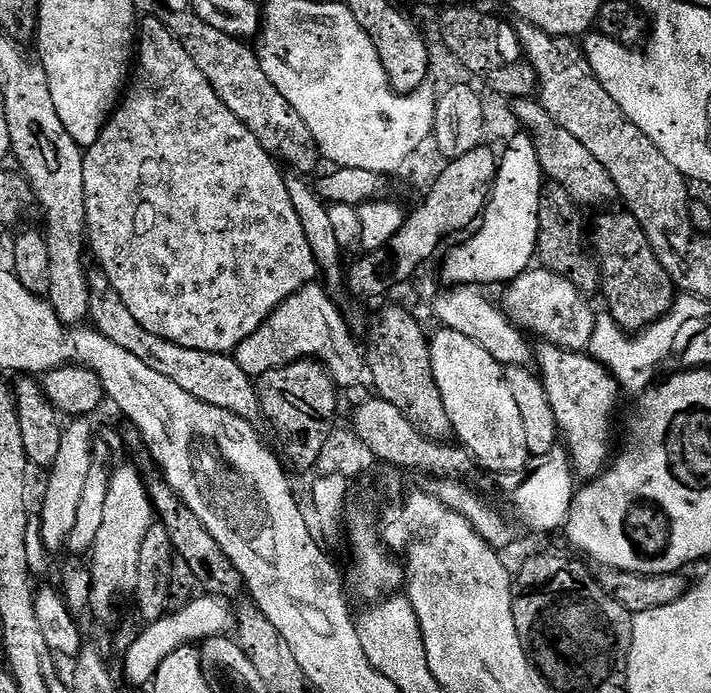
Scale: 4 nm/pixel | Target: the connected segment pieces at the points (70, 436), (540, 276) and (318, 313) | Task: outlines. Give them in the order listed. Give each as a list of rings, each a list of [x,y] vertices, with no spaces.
[[[86,418],[71,419],[64,427],[61,447],[48,470],[48,484],[40,510],[40,536],[43,544],[50,550],[61,548],[67,543],[68,534],[76,521],[76,515],[90,470],[93,452],[96,448],[96,436],[92,434],[91,422]]]
[[[536,266],[511,281],[503,292],[503,311],[525,333],[541,336],[539,339],[543,343],[565,348],[567,352],[584,352],[587,349],[594,334],[597,313],[592,312],[593,305],[573,284],[566,282],[566,278],[549,272],[543,266]]]
[[[313,282],[303,284],[286,302],[273,310],[270,318],[237,346],[234,358],[242,370],[253,378],[259,378],[275,368],[285,368],[299,360],[317,359],[327,368],[337,389],[352,388],[360,379],[366,376],[366,356],[356,345],[348,324],[344,321],[342,313],[336,309],[336,304],[331,300],[329,289],[323,283]]]

